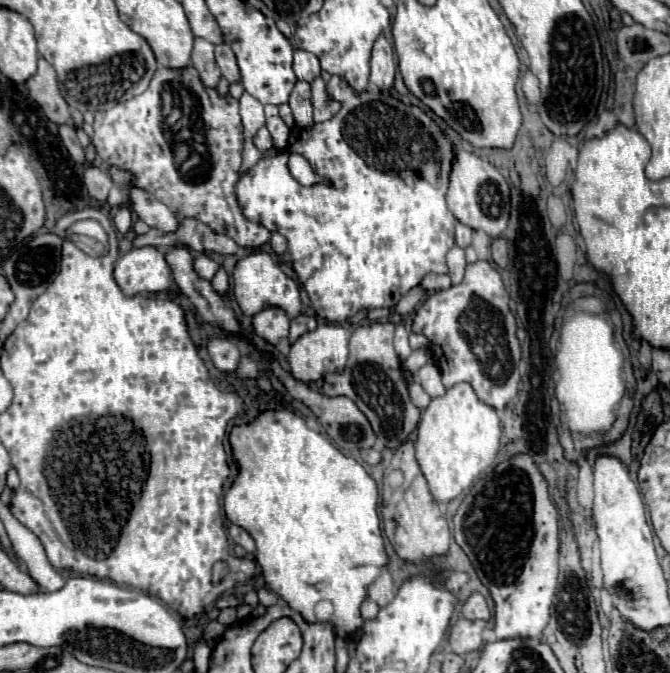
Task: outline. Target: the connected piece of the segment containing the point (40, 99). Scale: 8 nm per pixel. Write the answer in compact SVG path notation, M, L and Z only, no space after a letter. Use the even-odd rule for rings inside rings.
M40 58L38 74L26 82L26 88L54 124L62 126L70 120L70 108L58 90L56 70L44 58Z

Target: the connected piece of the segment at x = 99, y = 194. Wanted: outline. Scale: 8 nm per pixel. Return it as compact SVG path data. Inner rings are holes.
M88 166L86 172L84 172L84 184L86 184L86 188L88 188L88 192L90 192L92 198L96 198L98 202L106 202L108 192L110 192L110 188L112 188L114 182L100 168Z

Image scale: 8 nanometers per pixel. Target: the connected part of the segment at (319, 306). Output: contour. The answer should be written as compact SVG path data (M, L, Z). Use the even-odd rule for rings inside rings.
M332 75L326 88L328 96L340 100L344 108L354 108L340 110L334 118L304 128L302 138L298 136L288 150L260 158L258 164L238 180L236 194L248 220L288 240L292 268L304 284L316 314L326 322L344 324L346 318L360 310L394 308L400 298L430 272L448 274L446 254L454 246L456 218L446 206L446 192L456 148L426 112L416 112L414 116L406 104L392 96L384 96L378 90L356 94L337 75ZM294 150L304 154L317 173L332 184L300 186L286 168L288 154Z

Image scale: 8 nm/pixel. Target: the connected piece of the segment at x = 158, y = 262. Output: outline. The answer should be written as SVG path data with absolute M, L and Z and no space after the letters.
M156 246L132 248L128 254L116 260L114 278L126 296L140 292L162 292L168 290L172 280L166 252Z

